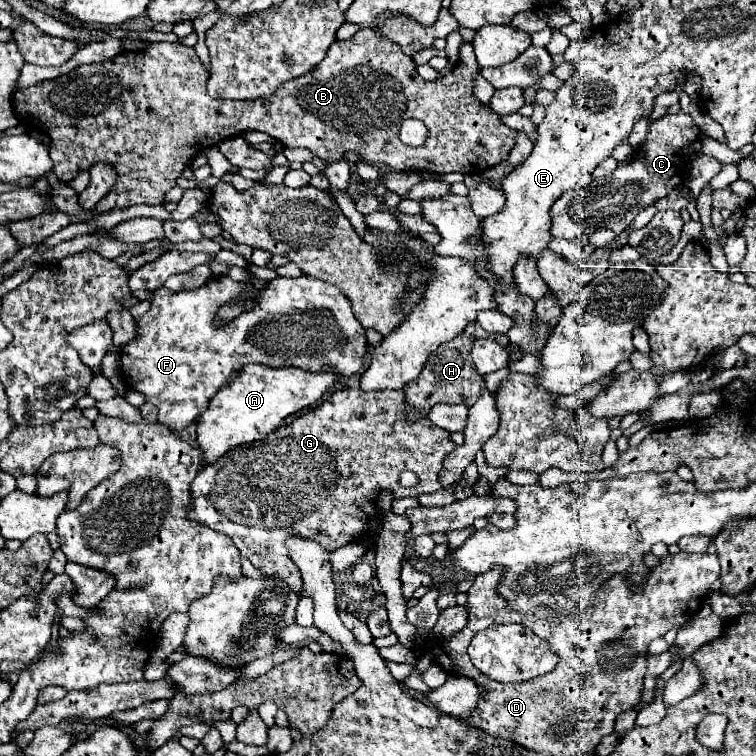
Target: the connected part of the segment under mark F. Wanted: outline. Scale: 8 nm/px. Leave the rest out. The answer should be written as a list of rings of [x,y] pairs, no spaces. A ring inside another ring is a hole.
[[[227,275],[211,277],[205,285],[191,291],[169,291],[165,287],[157,289],[151,299],[151,309],[135,319],[137,337],[119,349],[119,369],[127,387],[145,395],[147,403],[153,403],[159,409],[159,423],[171,431],[181,431],[191,425],[199,413],[207,407],[207,401],[223,387],[223,377],[229,377],[237,371],[237,363],[261,363],[267,367],[299,367],[303,371],[319,373],[331,371],[339,377],[349,377],[357,373],[365,357],[365,331],[355,321],[347,297],[335,285],[311,277],[283,279],[277,277],[267,283],[265,289],[253,293],[255,307],[243,311],[225,327],[215,327],[213,319],[219,307],[233,303],[245,291],[243,283],[233,281]]]

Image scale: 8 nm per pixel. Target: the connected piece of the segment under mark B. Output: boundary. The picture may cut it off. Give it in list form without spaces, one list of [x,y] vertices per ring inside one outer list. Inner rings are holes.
[[[359,29],[351,39],[347,41],[335,41],[325,59],[307,75],[303,77],[295,77],[291,81],[285,81],[273,95],[269,97],[259,97],[259,99],[249,99],[249,101],[219,101],[219,99],[211,99],[207,97],[207,91],[205,91],[205,79],[203,79],[203,63],[201,59],[197,57],[195,49],[191,47],[185,47],[181,43],[153,43],[149,45],[147,49],[141,49],[141,51],[121,51],[119,55],[115,55],[113,59],[109,61],[101,61],[101,63],[89,63],[89,65],[81,65],[77,69],[73,69],[71,73],[67,75],[61,75],[57,79],[51,79],[51,81],[39,81],[35,83],[33,87],[27,87],[27,89],[17,89],[13,93],[13,109],[15,109],[15,115],[19,117],[19,123],[23,123],[25,127],[31,127],[35,131],[45,131],[51,139],[51,159],[53,159],[53,173],[57,175],[59,181],[65,181],[65,183],[71,183],[79,171],[89,171],[95,163],[109,163],[115,173],[117,173],[117,181],[115,185],[111,187],[111,191],[97,203],[95,211],[97,215],[105,213],[105,211],[113,211],[113,209],[125,209],[125,207],[131,207],[131,205],[163,205],[165,201],[165,193],[177,185],[177,179],[183,175],[183,171],[187,169],[187,161],[191,161],[195,157],[197,151],[201,149],[209,149],[213,145],[217,145],[221,139],[227,139],[227,137],[233,137],[233,135],[239,135],[239,133],[245,133],[249,129],[253,131],[261,131],[261,133],[267,133],[271,137],[275,137],[277,141],[281,141],[285,147],[295,147],[295,149],[309,149],[311,153],[315,153],[317,157],[325,159],[325,161],[341,161],[345,151],[355,151],[359,153],[365,161],[369,163],[375,163],[375,165],[387,165],[395,171],[423,171],[423,173],[435,173],[435,175],[441,175],[441,173],[453,173],[453,171],[461,171],[461,173],[475,173],[475,171],[485,171],[487,167],[493,167],[493,165],[499,165],[501,161],[505,161],[515,145],[515,135],[517,131],[509,129],[507,125],[503,125],[499,121],[499,117],[495,117],[495,113],[491,109],[487,109],[475,95],[473,95],[473,77],[475,73],[479,71],[479,65],[475,61],[475,53],[471,53],[471,45],[469,43],[463,43],[461,45],[461,59],[459,59],[459,65],[453,67],[451,73],[447,73],[443,79],[437,79],[437,81],[425,81],[423,77],[419,77],[419,73],[415,71],[415,61],[407,55],[403,55],[403,51],[399,49],[399,45],[395,45],[393,41],[389,41],[387,37],[383,37],[381,33],[377,33],[375,29]],[[403,119],[419,119],[425,123],[425,127],[429,129],[429,137],[425,141],[425,145],[421,147],[407,147],[399,141],[399,125],[403,123]]]

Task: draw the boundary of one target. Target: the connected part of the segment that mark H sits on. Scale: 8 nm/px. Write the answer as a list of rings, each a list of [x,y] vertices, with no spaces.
[[[461,333],[459,337],[443,343],[437,351],[433,351],[427,357],[427,363],[421,371],[421,375],[413,381],[407,383],[403,387],[405,393],[405,407],[407,407],[407,415],[411,421],[419,421],[423,417],[429,415],[431,407],[437,403],[449,403],[449,405],[475,405],[475,401],[479,399],[479,395],[485,389],[485,381],[483,377],[479,377],[479,373],[475,373],[475,365],[471,359],[471,337],[467,333]]]

